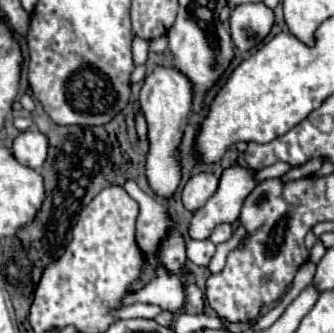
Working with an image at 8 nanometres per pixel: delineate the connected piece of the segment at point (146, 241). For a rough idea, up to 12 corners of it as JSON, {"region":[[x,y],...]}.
{"region":[[134,179],[124,191],[140,205],[136,243],[154,255],[172,227],[168,209]]}

